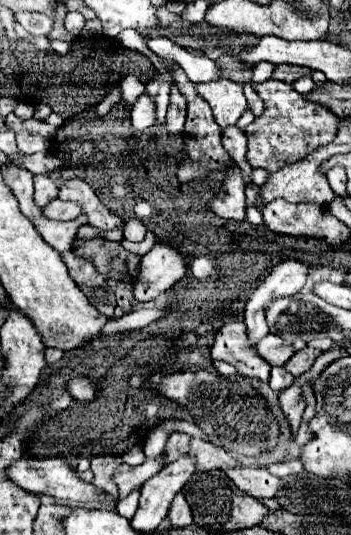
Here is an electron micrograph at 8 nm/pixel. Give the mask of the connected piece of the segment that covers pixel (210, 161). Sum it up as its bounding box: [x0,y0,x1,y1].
[174,67,234,183]

